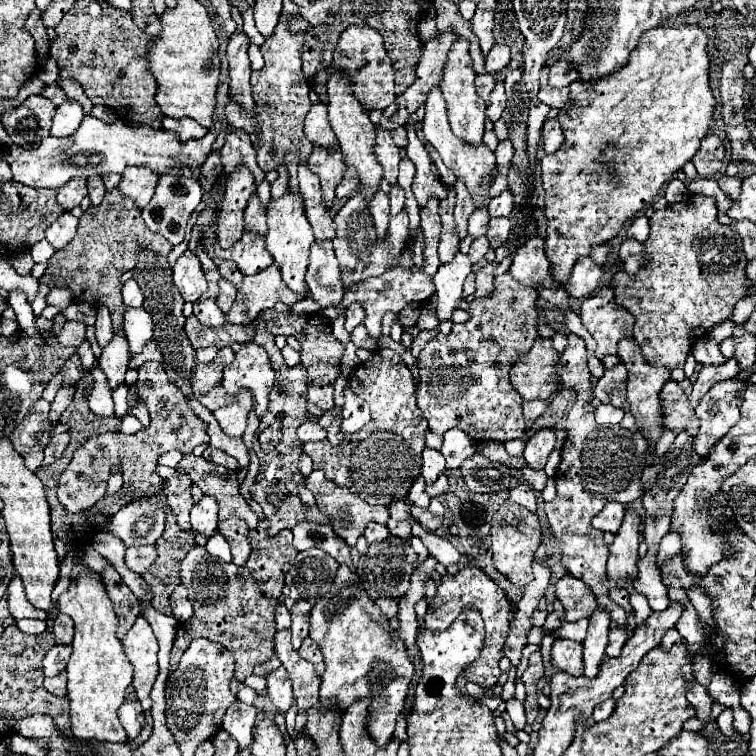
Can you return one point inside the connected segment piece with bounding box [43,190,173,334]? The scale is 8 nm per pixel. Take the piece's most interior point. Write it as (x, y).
(109, 237)

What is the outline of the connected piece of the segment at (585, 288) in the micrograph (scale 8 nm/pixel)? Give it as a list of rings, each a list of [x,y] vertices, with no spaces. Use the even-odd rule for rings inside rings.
[[[579,258],[563,288],[573,298],[587,298],[597,288],[601,276],[603,276],[601,266],[597,266],[591,258]]]

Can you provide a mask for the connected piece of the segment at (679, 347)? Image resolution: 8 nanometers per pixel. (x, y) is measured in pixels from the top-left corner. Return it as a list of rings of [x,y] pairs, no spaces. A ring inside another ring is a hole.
[[[691,196],[687,202],[689,204],[683,204],[683,200],[669,204],[665,210],[657,210],[649,218],[651,238],[645,242],[645,250],[651,256],[651,272],[647,266],[643,272],[639,272],[637,278],[613,276],[615,302],[625,306],[635,316],[635,340],[639,342],[645,360],[649,364],[667,368],[683,368],[695,340],[707,336],[715,324],[731,320],[733,306],[745,296],[749,280],[745,272],[747,258],[741,236],[731,230],[731,226],[719,224],[715,198]]]

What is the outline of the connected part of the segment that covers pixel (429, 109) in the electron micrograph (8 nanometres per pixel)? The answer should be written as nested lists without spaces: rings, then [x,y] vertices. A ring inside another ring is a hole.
[[[433,88],[429,92],[429,98],[425,102],[425,120],[423,120],[423,134],[427,138],[427,142],[439,152],[441,160],[453,170],[453,174],[457,178],[461,178],[467,186],[467,190],[473,194],[473,202],[477,204],[477,208],[483,208],[483,204],[489,200],[489,188],[493,184],[493,180],[489,180],[489,174],[493,174],[493,170],[497,168],[495,164],[495,154],[485,146],[471,146],[467,142],[461,142],[457,136],[453,136],[449,122],[447,122],[447,112],[445,112],[445,100],[439,88]]]

